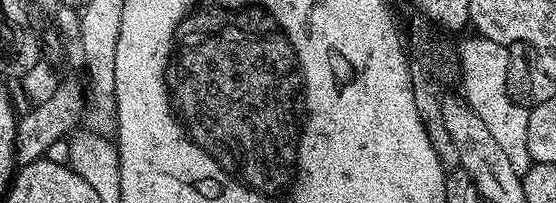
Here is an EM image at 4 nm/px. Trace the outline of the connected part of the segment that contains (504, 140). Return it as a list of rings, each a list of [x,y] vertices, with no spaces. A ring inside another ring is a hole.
[[[479,34],[465,35],[464,41],[459,41],[458,51],[460,53],[460,79],[464,84],[463,99],[468,101],[468,105],[482,118],[482,123],[486,125],[486,130],[494,137],[498,146],[510,158],[510,166],[514,170],[523,174],[528,167],[533,164],[530,158],[530,150],[526,146],[526,122],[528,121],[529,109],[523,104],[519,104],[513,96],[508,93],[508,83],[506,74],[510,66],[508,57],[508,45],[499,44],[490,38]]]

